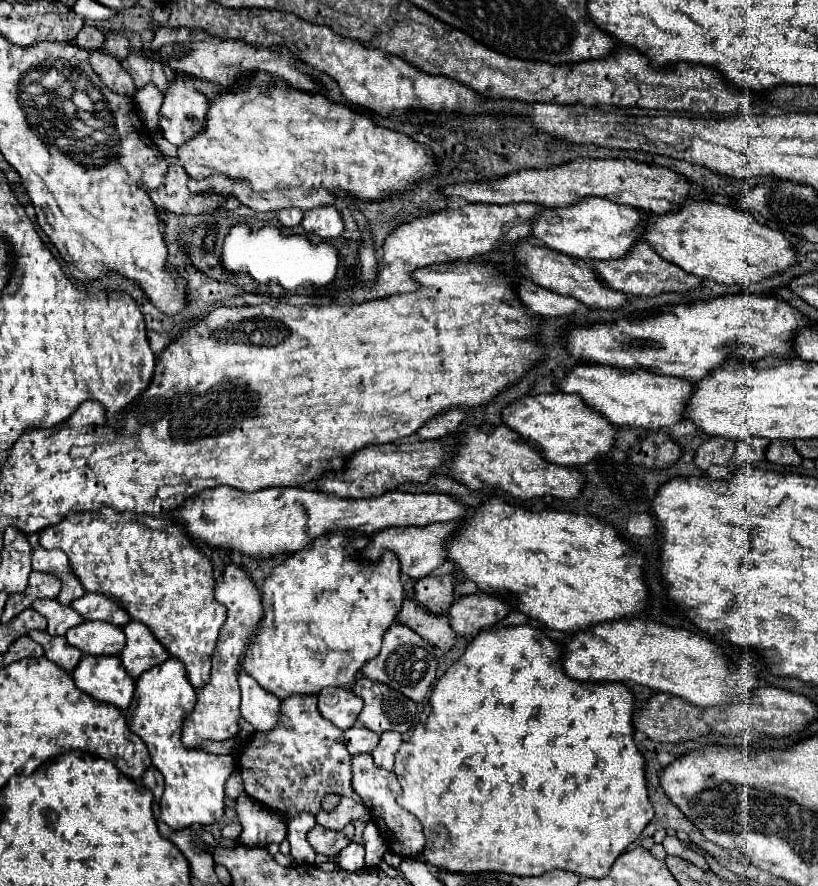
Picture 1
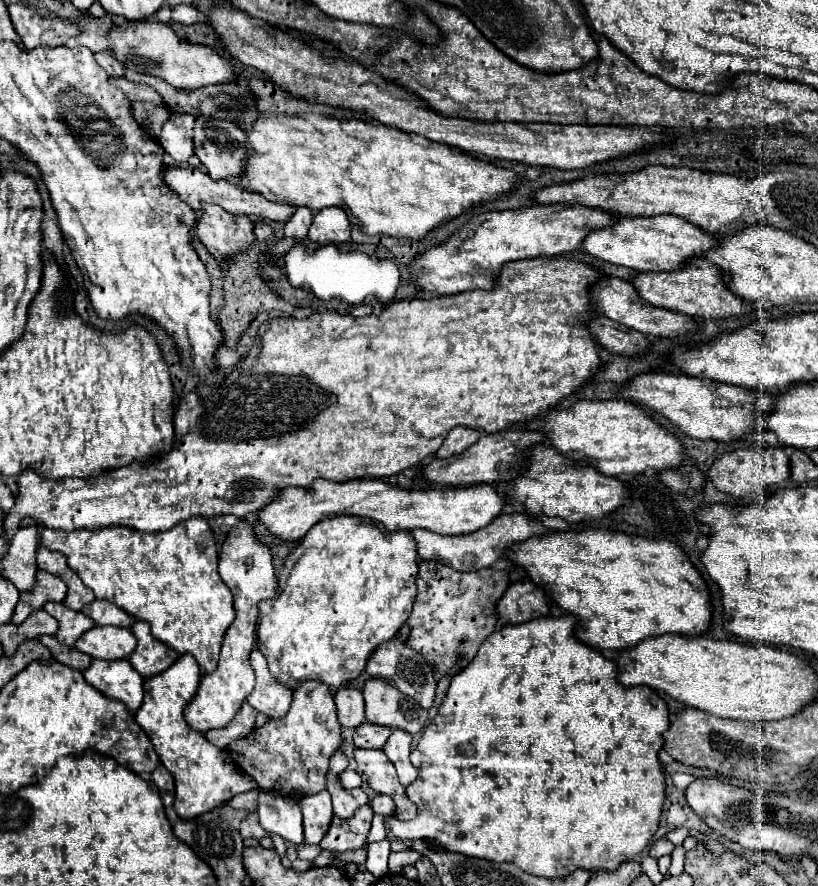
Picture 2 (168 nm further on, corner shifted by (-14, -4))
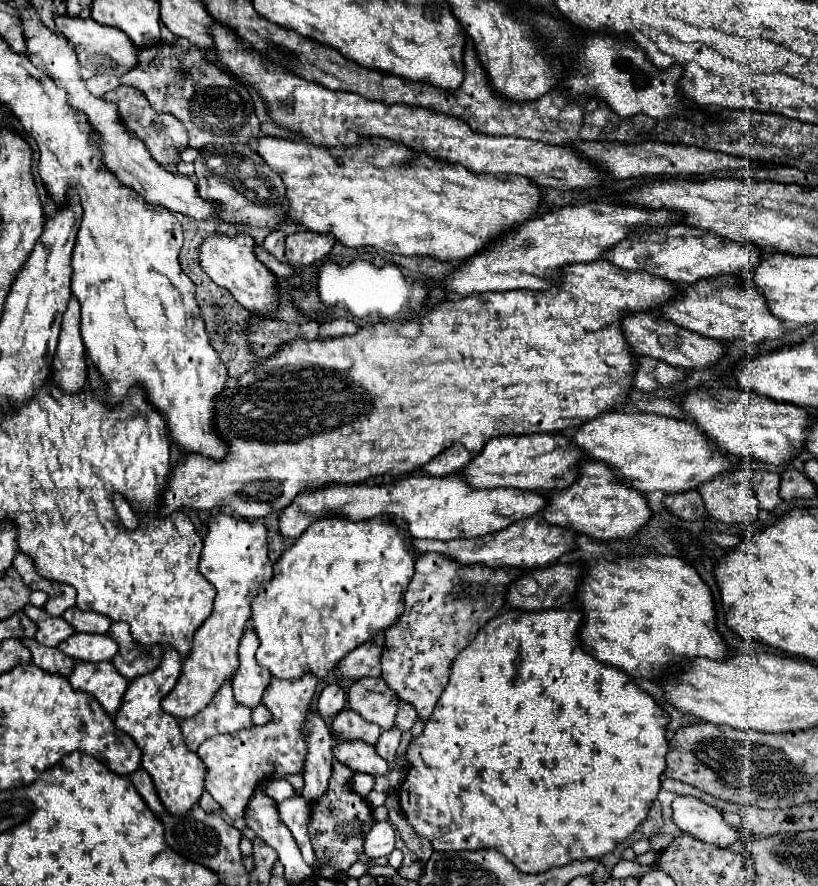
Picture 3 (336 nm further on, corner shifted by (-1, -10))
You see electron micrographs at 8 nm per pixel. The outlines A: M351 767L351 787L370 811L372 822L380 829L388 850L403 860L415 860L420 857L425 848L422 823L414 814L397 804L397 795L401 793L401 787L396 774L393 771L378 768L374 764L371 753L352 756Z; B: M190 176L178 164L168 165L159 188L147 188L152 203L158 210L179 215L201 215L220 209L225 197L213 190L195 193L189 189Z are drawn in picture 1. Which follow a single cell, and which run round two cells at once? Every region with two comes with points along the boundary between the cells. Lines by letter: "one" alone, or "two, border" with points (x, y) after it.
A: one
B: one

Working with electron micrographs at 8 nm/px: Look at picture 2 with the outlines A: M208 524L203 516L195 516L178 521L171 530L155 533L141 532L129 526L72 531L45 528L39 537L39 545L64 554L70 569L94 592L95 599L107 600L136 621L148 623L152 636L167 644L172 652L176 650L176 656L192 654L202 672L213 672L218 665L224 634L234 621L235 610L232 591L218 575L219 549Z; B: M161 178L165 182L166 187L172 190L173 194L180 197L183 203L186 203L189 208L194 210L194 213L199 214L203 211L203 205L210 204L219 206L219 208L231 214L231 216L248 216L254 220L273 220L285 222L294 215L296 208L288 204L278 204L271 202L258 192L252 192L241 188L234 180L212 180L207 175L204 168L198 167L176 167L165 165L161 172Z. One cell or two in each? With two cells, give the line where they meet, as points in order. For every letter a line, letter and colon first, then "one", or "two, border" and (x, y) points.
A: one
B: one

